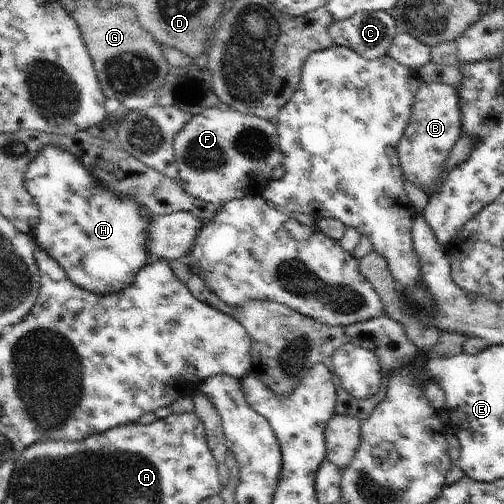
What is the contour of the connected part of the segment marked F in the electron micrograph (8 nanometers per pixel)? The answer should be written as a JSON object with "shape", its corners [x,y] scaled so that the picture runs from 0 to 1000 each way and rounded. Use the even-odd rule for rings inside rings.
{"shape":[[[425,210],[383,228],[349,266],[343,296],[345,317],[353,327],[351,351],[361,373],[377,389],[438,411],[458,397],[480,397],[494,389],[520,391],[520,381],[540,359],[540,341],[548,337],[548,329],[562,325],[562,302],[556,298],[544,240],[456,212],[438,216]]]}

